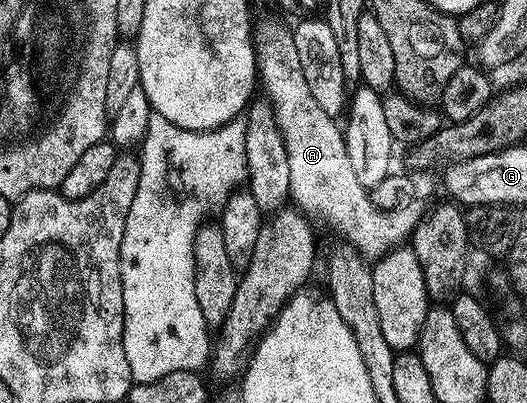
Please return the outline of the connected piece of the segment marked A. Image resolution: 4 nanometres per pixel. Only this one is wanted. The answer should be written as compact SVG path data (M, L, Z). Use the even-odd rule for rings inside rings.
M263 19L253 27L253 63L257 68L257 79L264 91L266 102L270 103L275 114L275 123L279 126L281 137L285 141L285 153L289 157L289 189L290 202L307 216L308 220L320 219L331 231L344 235L349 242L355 243L360 256L374 261L387 254L393 245L410 240L415 227L425 215L416 205L398 207L392 211L382 211L373 205L368 188L357 181L357 173L353 173L353 165L347 156L347 140L342 126L337 124L336 116L325 113L321 105L317 105L317 97L309 89L309 81L305 81L305 69L301 65L301 56L297 54L295 37L290 26L278 23L275 19Z

